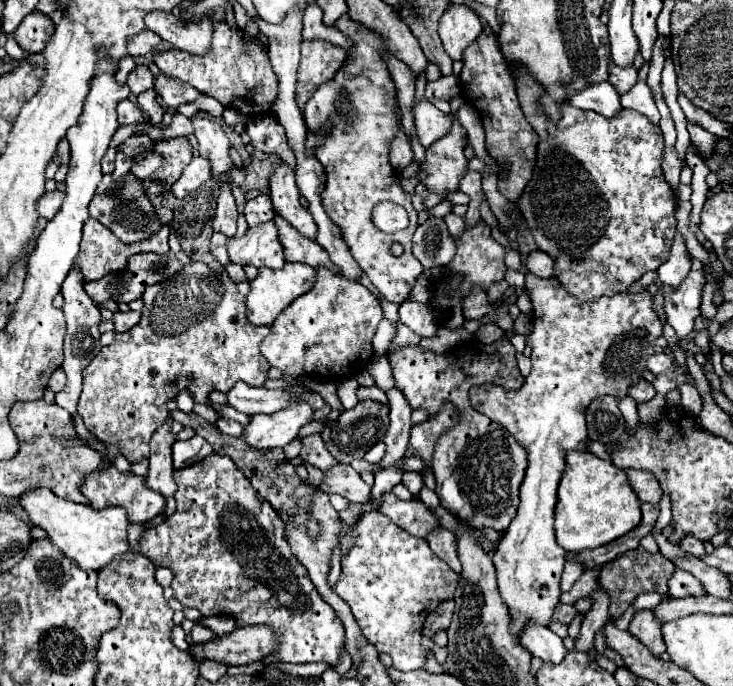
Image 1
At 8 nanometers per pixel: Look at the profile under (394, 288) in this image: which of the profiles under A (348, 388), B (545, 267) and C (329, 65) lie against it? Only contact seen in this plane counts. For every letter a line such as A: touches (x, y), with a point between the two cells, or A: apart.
A: apart
B: apart
C: touches (325, 82)

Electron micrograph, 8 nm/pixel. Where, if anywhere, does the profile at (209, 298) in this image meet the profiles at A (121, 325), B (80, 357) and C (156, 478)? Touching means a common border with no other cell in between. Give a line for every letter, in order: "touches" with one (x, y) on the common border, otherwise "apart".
A: touches (133, 326)
B: touches (82, 379)
C: touches (151, 438)

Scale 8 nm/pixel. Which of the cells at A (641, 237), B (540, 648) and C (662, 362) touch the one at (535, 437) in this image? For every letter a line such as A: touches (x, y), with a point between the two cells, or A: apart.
A: touches (583, 300)
B: touches (531, 625)
C: touches (647, 360)

